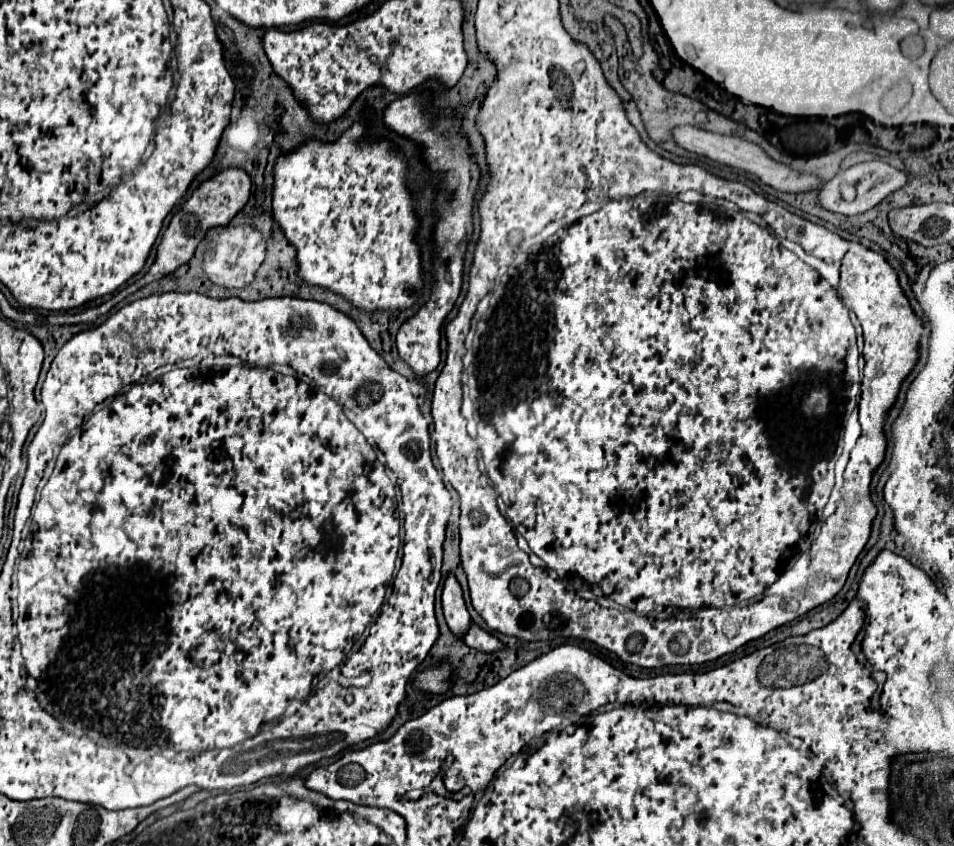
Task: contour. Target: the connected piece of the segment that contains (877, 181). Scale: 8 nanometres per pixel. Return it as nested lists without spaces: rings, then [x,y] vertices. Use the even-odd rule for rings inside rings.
[[[881,159],[857,163],[845,171],[839,171],[829,183],[825,183],[825,187],[819,193],[819,203],[821,203],[821,207],[841,213],[841,215],[859,215],[859,213],[865,213],[871,207],[879,205],[885,197],[889,197],[897,189],[905,187],[909,183],[909,179],[911,179],[911,175],[907,171],[895,169]]]

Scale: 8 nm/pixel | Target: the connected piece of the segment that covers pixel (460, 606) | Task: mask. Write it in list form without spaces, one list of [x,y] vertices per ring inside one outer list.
[[[453,575],[447,577],[441,599],[443,599],[443,611],[445,611],[445,619],[447,619],[449,629],[453,631],[453,635],[457,639],[463,639],[465,633],[469,631],[469,627],[471,627],[471,615],[465,607],[461,587],[459,587],[459,583]]]

